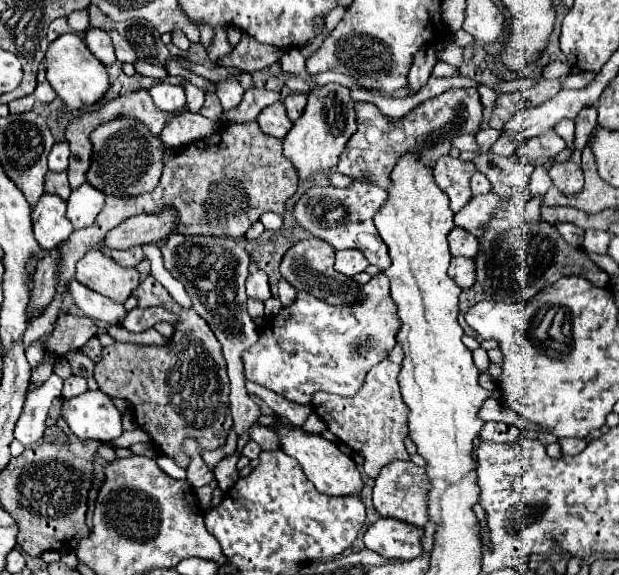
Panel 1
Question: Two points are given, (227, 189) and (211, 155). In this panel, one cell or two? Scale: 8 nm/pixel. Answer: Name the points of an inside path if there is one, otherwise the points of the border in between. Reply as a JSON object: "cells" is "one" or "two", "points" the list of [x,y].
{"cells":"one","points":[[218,172]]}

